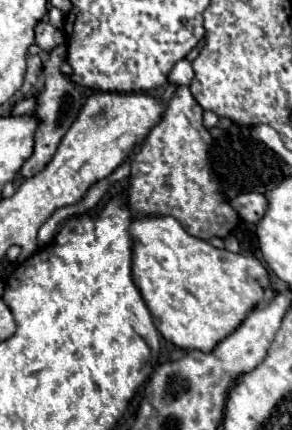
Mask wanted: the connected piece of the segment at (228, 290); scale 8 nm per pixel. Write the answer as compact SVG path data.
M173 217L137 219L137 221L133 221L133 225L131 225L131 235L133 235L133 241L135 241L135 243L133 243L133 281L135 281L135 285L139 287L143 299L145 299L145 303L147 303L151 315L153 315L153 323L155 323L157 331L159 331L167 341L171 341L173 345L177 345L177 347L181 347L181 349L185 349L185 351L197 349L197 351L203 351L203 353L211 353L211 351L215 349L215 345L217 345L219 341L223 341L229 333L233 333L233 331L245 321L245 317L249 315L249 311L255 309L255 307L263 301L265 289L267 289L269 283L271 283L267 269L261 265L261 261L259 261L257 257L243 257L243 255L229 253L227 249L215 249L211 243L207 243L207 241L203 241L203 239L197 239L197 237L191 237L191 235L181 227L181 223L175 221Z

